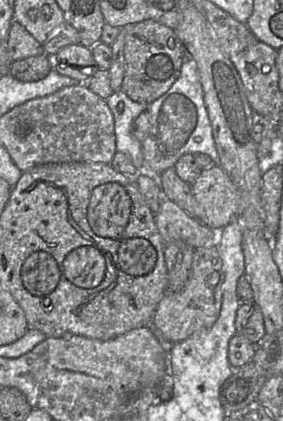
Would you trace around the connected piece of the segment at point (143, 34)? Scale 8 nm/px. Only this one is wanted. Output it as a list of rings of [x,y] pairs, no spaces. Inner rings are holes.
[[[154,20],[125,25],[124,79],[122,90],[133,101],[151,104],[164,95],[180,76],[186,60],[183,44],[175,30]]]

